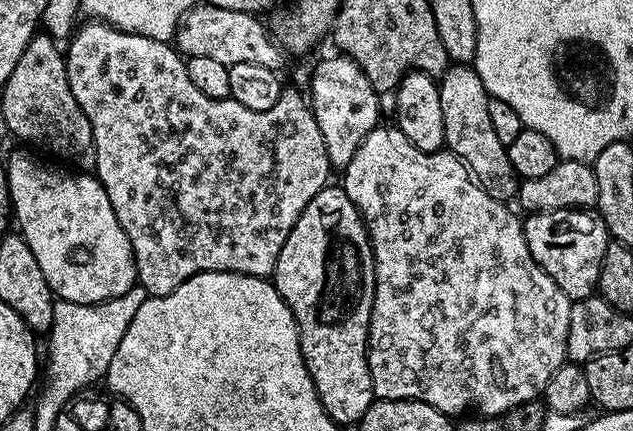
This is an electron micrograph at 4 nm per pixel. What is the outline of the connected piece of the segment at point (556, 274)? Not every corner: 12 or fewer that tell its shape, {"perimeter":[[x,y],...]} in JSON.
{"perimeter":[[535,211],[532,257],[571,301],[597,292],[601,215]]}

